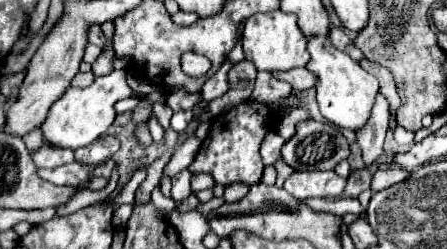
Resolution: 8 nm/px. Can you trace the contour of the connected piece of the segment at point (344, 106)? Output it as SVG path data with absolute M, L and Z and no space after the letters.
M325 36L311 38L307 42L307 50L311 58L305 68L317 78L317 102L321 114L337 128L359 132L371 118L371 110L379 92L379 82L371 74L367 74L357 62L353 62L347 54L335 50L329 38Z

